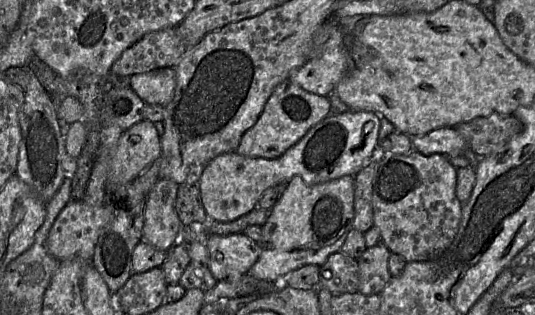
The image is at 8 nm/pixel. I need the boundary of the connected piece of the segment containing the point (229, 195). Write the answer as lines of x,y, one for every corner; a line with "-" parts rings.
348,111
321,120
276,159
251,158
236,151
215,157
204,168
197,183
209,220
226,223
248,214
257,208
265,190
285,186
293,177
300,177
308,185
315,185
346,175
355,176
378,155
379,130
378,114

